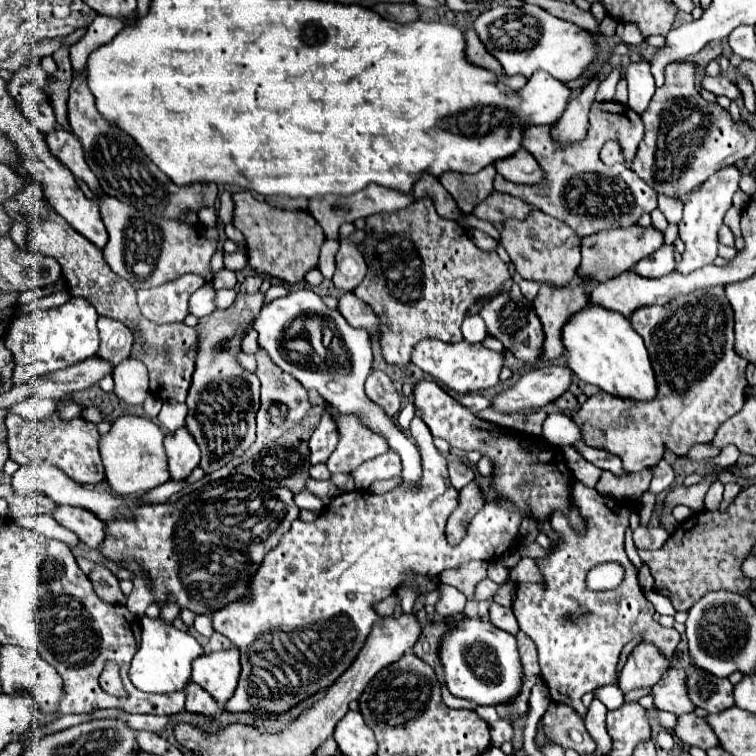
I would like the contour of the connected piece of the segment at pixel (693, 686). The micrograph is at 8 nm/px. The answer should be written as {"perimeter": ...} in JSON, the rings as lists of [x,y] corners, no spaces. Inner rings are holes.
{"perimeter":[[[690,665],[686,677],[686,691],[690,701],[696,707],[706,709],[708,713],[718,713],[734,705],[732,699],[732,683],[728,679],[720,679],[702,671],[696,665]]]}

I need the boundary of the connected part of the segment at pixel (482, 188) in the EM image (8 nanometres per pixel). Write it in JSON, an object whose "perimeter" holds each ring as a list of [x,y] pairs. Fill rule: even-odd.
{"perimeter":[[[492,165],[480,169],[474,175],[446,171],[440,175],[440,183],[456,199],[458,207],[464,213],[470,213],[472,207],[476,207],[476,203],[480,203],[492,191],[494,175],[496,175],[496,169]]]}

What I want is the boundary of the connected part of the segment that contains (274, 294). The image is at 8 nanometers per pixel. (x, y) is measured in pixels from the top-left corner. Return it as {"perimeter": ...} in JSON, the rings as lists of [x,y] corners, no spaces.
{"perimeter":[[[283,284],[272,285],[265,293],[264,303],[270,303],[275,299],[284,297],[290,293],[289,289]]]}

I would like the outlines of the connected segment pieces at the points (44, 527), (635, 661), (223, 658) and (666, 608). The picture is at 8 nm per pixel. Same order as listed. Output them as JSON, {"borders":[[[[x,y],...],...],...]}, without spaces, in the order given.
{"borders":[[[[36,515],[36,517],[18,517],[18,519],[14,519],[18,525],[24,525],[24,527],[28,527],[28,529],[36,529],[36,531],[40,531],[42,535],[46,535],[46,537],[54,537],[54,539],[60,539],[60,541],[64,541],[64,543],[68,543],[70,547],[74,547],[76,543],[78,543],[78,537],[70,531],[70,529],[66,529],[66,527],[62,527],[58,521],[54,521],[50,515]]],[[[640,643],[628,655],[618,677],[618,687],[622,693],[652,687],[654,683],[658,683],[666,667],[668,663],[664,663],[664,657],[660,657],[660,651],[656,651],[656,647],[652,647],[650,643]]],[[[236,647],[228,651],[214,651],[200,655],[192,663],[192,679],[206,689],[220,707],[234,695],[240,677],[240,651]]],[[[648,591],[648,601],[654,605],[654,609],[660,613],[660,615],[676,615],[676,609],[672,605],[672,601],[656,591]]]]}

